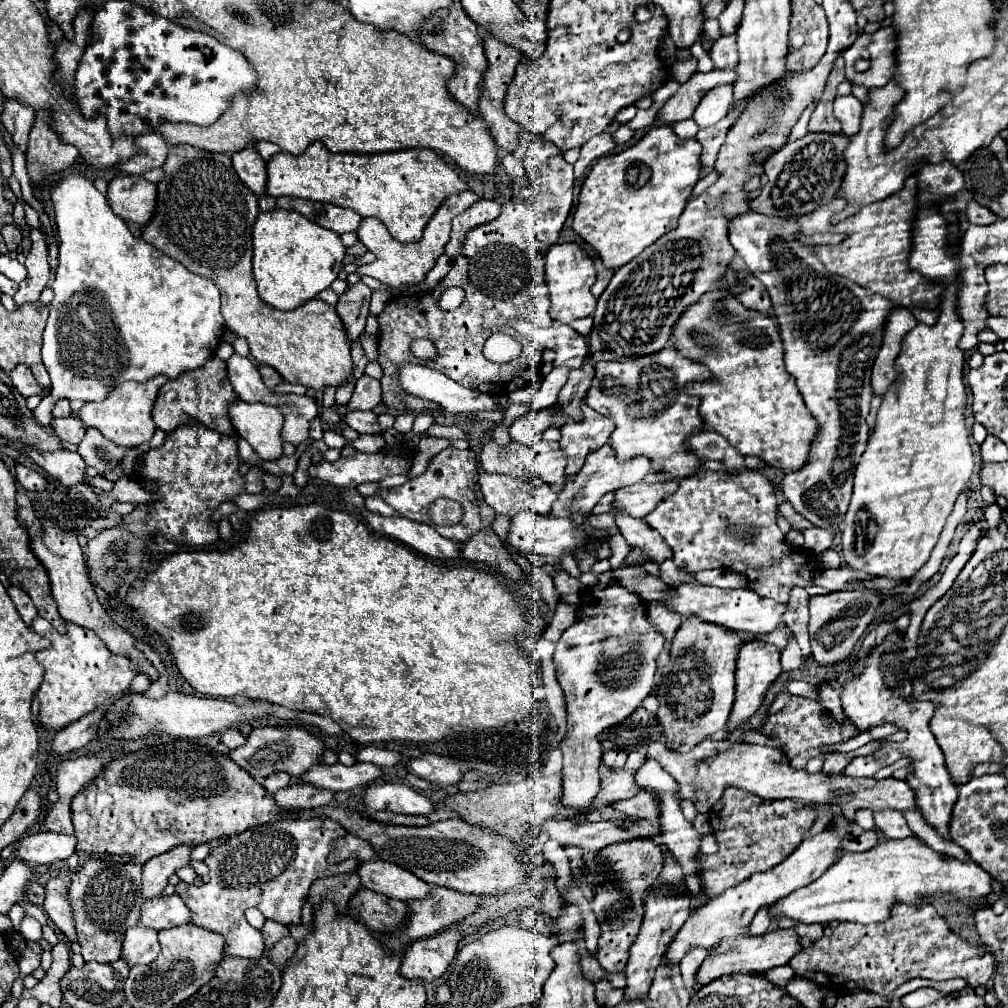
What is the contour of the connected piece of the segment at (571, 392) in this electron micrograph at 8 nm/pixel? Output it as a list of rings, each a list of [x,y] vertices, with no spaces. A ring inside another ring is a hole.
[[[591,355],[585,359],[583,367],[579,369],[573,369],[569,373],[569,379],[565,383],[565,387],[561,389],[559,397],[561,397],[561,409],[573,417],[573,419],[581,419],[581,409],[579,409],[579,403],[581,399],[587,395],[587,389],[589,389],[589,383],[595,375],[595,369],[593,369],[593,361],[591,361]]]

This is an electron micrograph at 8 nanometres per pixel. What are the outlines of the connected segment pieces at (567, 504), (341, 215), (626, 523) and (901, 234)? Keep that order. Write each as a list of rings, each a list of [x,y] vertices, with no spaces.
[[[605,443],[603,447],[599,447],[597,451],[589,453],[587,455],[587,461],[585,465],[581,467],[581,471],[577,473],[575,481],[573,483],[567,483],[563,487],[563,491],[559,493],[559,499],[553,503],[553,511],[551,515],[555,517],[569,517],[571,513],[583,513],[583,515],[589,515],[591,509],[599,503],[601,495],[605,495],[607,491],[613,491],[613,489],[621,489],[621,487],[627,487],[627,485],[635,485],[639,481],[643,481],[643,477],[651,471],[651,461],[645,459],[645,457],[633,457],[629,461],[621,461],[617,455],[615,455],[615,449],[611,447],[611,443]]]
[[[279,197],[277,207],[293,209],[293,211],[313,219],[313,223],[317,223],[329,231],[335,231],[339,235],[349,233],[349,231],[357,231],[359,223],[361,223],[361,217],[353,209],[341,209],[331,203],[311,203],[307,199]]]
[[[615,511],[613,515],[615,515],[617,527],[619,527],[621,535],[627,539],[627,543],[645,551],[645,555],[649,555],[651,561],[663,563],[665,559],[671,557],[667,543],[663,543],[661,535],[653,527],[649,527],[643,519],[631,517],[627,511]]]
[[[915,177],[905,179],[905,185],[901,191],[893,193],[891,197],[871,203],[863,207],[859,213],[839,221],[831,223],[833,209],[843,209],[845,199],[835,197],[831,203],[819,207],[817,211],[803,215],[797,219],[799,233],[801,235],[815,235],[815,233],[843,233],[845,239],[839,245],[811,245],[809,249],[815,253],[815,257],[833,273],[851,279],[853,283],[877,293],[885,295],[895,305],[903,305],[909,309],[921,307],[921,309],[937,309],[941,287],[937,283],[929,283],[921,279],[921,275],[909,271],[907,259],[911,251],[911,221],[915,215],[915,191],[917,181]]]

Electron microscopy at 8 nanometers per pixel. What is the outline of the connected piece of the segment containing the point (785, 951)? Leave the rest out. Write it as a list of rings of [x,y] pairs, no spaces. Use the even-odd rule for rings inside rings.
[[[775,927],[771,931],[767,931],[765,935],[757,935],[757,937],[733,937],[733,939],[723,939],[721,943],[717,943],[717,947],[713,947],[705,959],[705,963],[699,967],[699,975],[697,975],[697,985],[705,985],[713,979],[719,979],[721,975],[731,975],[731,973],[765,973],[773,967],[779,965],[787,965],[791,961],[793,955],[797,955],[801,951],[801,941],[795,929],[781,929]]]

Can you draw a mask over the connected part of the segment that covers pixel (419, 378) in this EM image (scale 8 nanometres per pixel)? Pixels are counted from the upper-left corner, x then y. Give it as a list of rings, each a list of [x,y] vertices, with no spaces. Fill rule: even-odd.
[[[403,363],[399,365],[399,385],[421,399],[433,401],[437,403],[441,409],[449,411],[449,413],[477,413],[477,411],[485,411],[485,409],[497,409],[497,407],[507,407],[507,397],[497,397],[497,395],[487,395],[487,393],[479,393],[475,389],[467,389],[459,383],[455,383],[453,379],[445,377],[443,373],[425,367],[425,365],[415,365],[415,363]]]

